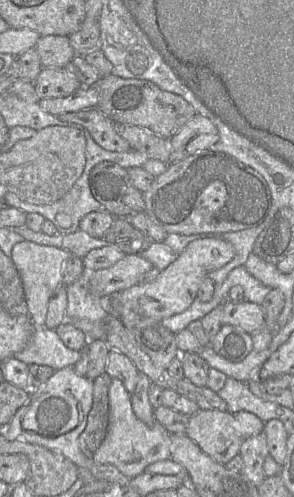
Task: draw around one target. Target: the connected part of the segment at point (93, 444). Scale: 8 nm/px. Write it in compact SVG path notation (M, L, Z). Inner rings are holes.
M107 372L94 379L92 408L87 417L86 427L78 439L81 451L91 459L107 433L111 380L112 378Z

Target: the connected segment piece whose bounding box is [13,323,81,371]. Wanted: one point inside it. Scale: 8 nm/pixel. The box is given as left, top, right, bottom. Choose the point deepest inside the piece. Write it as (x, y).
(45, 347)

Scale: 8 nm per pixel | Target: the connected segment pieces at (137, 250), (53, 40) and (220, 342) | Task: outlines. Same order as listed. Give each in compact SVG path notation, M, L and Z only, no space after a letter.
M117 217L104 235L107 244L117 246L126 254L141 254L150 247L153 240L135 228L129 218Z
M41 36L35 48L47 68L65 68L76 55L68 36Z
M224 324L210 340L210 345L227 360L240 362L253 350L253 337L240 327Z

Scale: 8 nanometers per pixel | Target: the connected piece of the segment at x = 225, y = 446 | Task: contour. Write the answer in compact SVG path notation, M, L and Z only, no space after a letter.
M198 410L189 417L186 435L192 439L200 449L220 464L227 464L239 454L243 438L238 432L234 414L220 410Z

